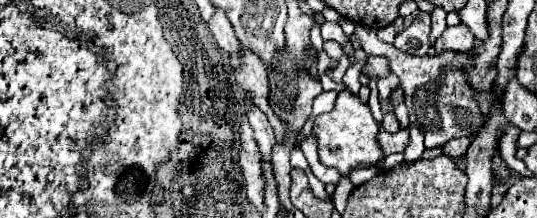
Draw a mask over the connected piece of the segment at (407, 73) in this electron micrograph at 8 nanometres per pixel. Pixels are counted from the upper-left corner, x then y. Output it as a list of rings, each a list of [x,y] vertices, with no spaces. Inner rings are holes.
[[[357,25],[355,29],[363,49],[369,55],[383,55],[391,63],[391,71],[399,77],[405,91],[405,105],[409,109],[409,123],[419,127],[425,135],[425,147],[443,147],[455,137],[473,137],[473,133],[483,125],[481,105],[475,97],[475,89],[467,81],[467,71],[473,65],[471,53],[445,51],[439,55],[415,57],[399,51],[395,45],[383,43],[377,39],[375,29]]]

